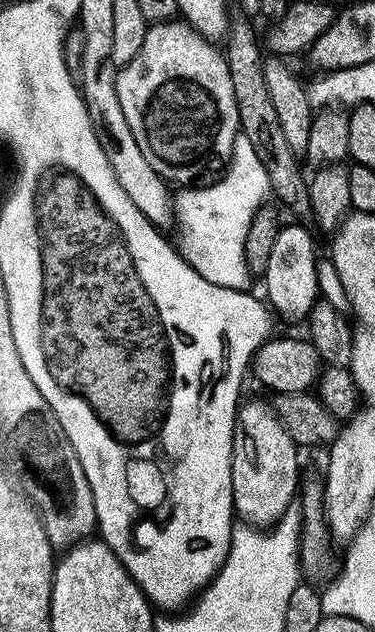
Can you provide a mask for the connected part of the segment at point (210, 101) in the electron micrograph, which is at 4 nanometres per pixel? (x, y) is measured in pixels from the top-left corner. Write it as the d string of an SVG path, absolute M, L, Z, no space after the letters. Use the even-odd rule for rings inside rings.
M170 20L159 22L148 27L146 39L143 40L142 47L131 61L118 69L117 91L119 92L119 104L123 104L123 116L127 116L127 125L131 127L131 133L135 136L135 144L139 144L139 152L147 156L147 164L155 168L155 172L170 184L197 184L202 181L204 174L217 176L224 171L229 157L233 154L235 140L241 133L239 108L236 104L235 88L232 87L231 72L228 70L226 55L222 53L214 43L203 37L198 30L194 30L188 22L184 20Z

